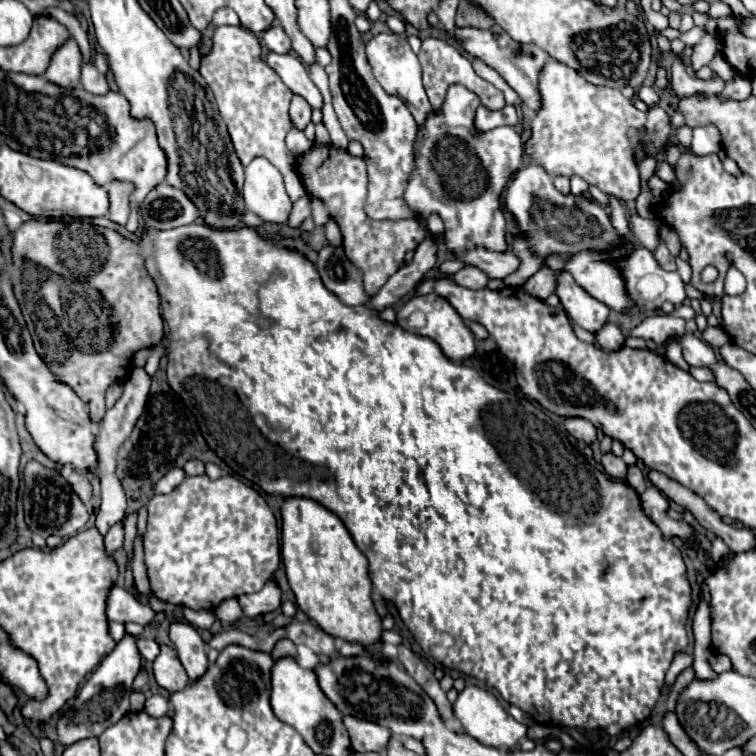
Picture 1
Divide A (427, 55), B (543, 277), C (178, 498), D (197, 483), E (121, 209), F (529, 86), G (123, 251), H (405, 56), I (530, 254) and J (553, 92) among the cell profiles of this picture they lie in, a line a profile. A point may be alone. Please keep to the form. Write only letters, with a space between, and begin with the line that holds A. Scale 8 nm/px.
A
B
C D
E
F
G
H
I
J

